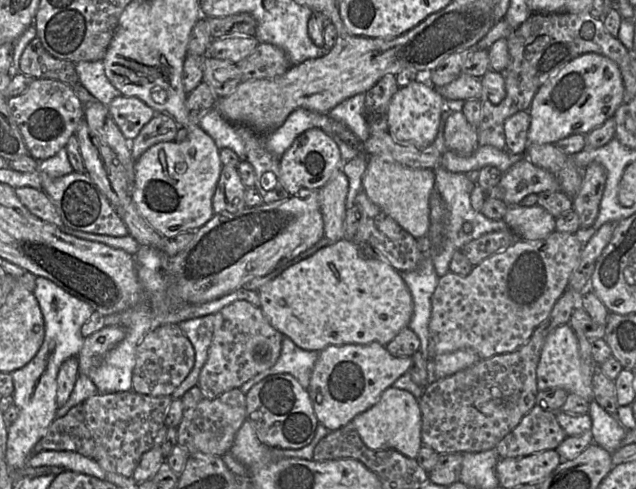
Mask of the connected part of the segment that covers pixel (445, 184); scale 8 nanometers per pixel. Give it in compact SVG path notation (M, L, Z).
M438 166L433 169L435 173L434 191L438 192L446 206L445 235L443 246L439 253L431 258L437 275L441 278L449 272L450 261L457 250L461 250L472 240L480 238L490 232L509 230L504 219L491 220L482 212L473 209L471 205L471 192L476 185L476 180L472 179L469 173L453 173Z

